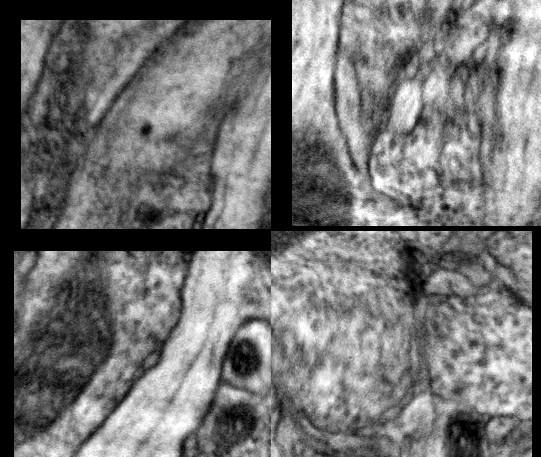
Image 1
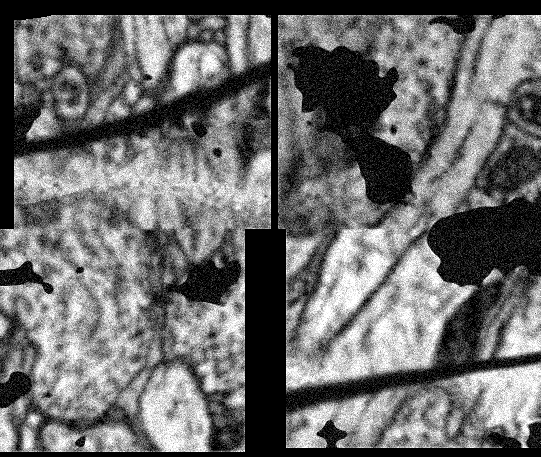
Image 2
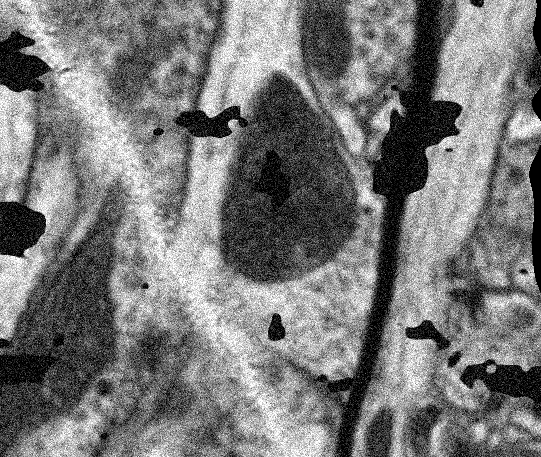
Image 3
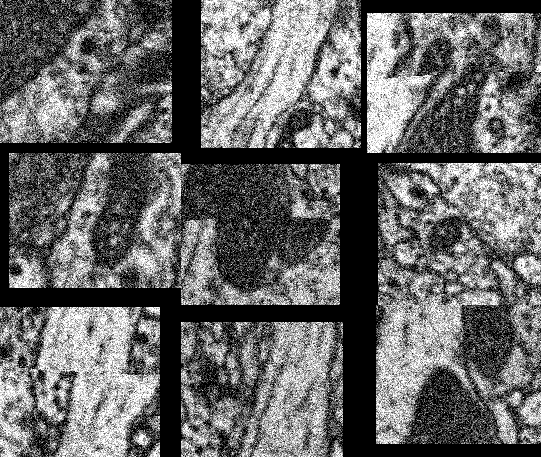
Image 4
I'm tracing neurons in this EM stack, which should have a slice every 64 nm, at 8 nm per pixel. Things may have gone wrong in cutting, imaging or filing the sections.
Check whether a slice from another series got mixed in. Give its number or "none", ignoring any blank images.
none

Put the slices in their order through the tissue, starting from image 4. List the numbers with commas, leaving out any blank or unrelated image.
4, 3, 1, 2

